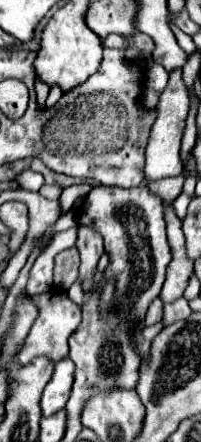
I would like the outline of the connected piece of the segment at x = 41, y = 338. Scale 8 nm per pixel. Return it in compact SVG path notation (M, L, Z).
M50 288L48 292L36 294L30 298L38 306L38 318L34 320L26 340L22 342L20 350L16 352L16 360L20 360L20 364L28 364L32 358L38 358L38 356L50 358L52 362L64 360L68 356L68 338L78 328L80 318L82 318L80 306L68 298L66 290L60 290L60 288Z

